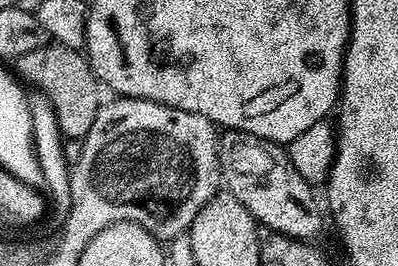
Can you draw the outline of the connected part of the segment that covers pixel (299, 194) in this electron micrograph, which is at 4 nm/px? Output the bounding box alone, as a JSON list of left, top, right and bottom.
[219,130,321,240]

